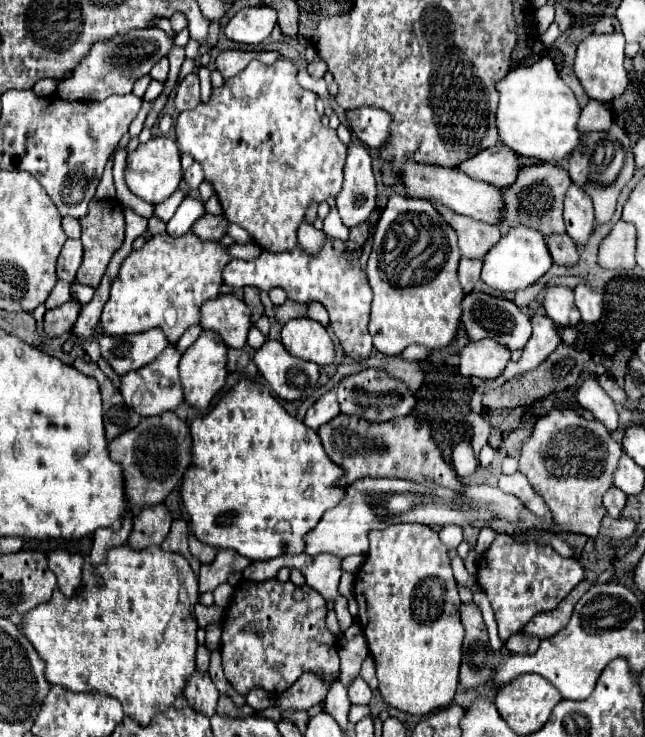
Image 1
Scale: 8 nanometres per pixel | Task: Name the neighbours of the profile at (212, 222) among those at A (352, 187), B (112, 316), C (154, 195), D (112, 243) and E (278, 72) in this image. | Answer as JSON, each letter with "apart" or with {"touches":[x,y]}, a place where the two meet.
{"A":"apart","B":{"touches":[203,238]},"C":"apart","D":"apart","E":{"touches":[226,218]}}

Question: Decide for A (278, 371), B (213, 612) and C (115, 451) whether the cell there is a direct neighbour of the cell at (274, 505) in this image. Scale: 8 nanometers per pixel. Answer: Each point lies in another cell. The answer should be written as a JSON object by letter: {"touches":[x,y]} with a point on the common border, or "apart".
{"A":{"touches":[273,393]},"B":"apart","C":{"touches":[190,452]}}

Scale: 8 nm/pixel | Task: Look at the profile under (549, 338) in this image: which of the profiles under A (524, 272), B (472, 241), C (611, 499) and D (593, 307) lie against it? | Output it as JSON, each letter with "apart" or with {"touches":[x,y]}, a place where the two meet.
{"A":"apart","B":"apart","C":"apart","D":"apart"}

